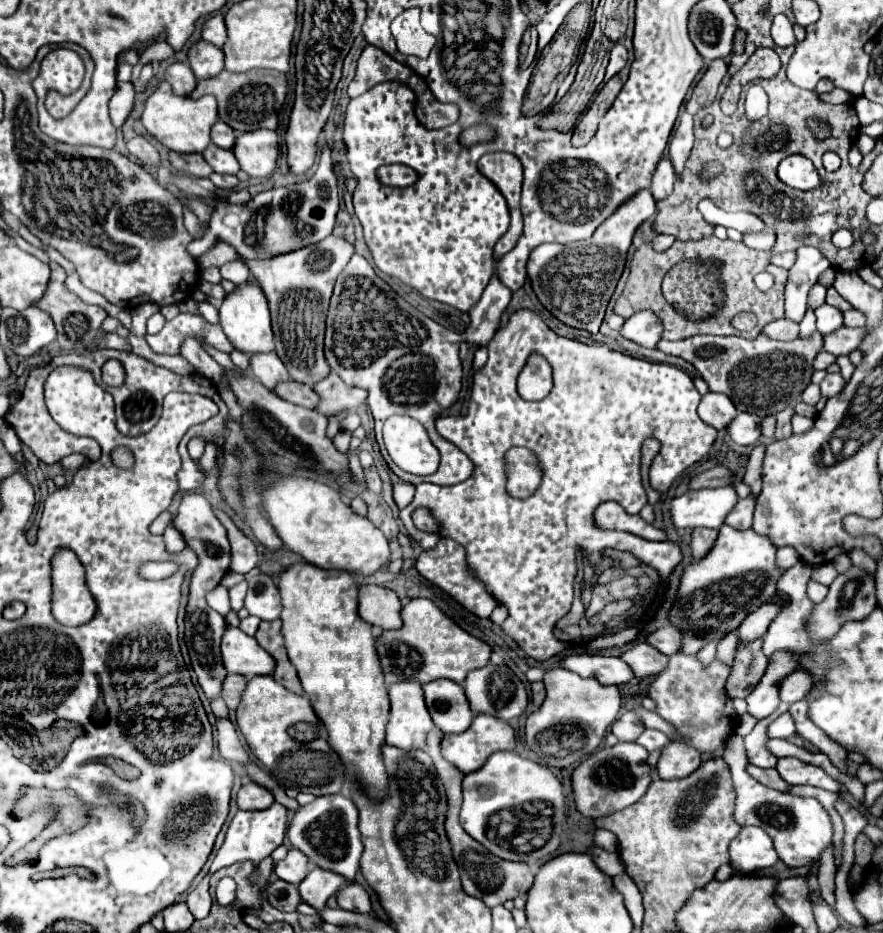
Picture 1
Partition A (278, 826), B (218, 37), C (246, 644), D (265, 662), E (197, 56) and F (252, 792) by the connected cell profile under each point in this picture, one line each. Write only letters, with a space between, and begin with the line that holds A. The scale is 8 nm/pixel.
A
B
C D
E
F

